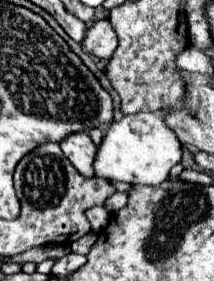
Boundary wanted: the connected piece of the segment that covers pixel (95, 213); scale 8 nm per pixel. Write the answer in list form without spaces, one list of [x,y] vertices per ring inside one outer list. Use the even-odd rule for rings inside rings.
[[[92,207],[92,209],[86,211],[86,217],[88,217],[94,233],[102,231],[108,225],[108,221],[110,221],[110,213],[106,211],[106,207]]]

